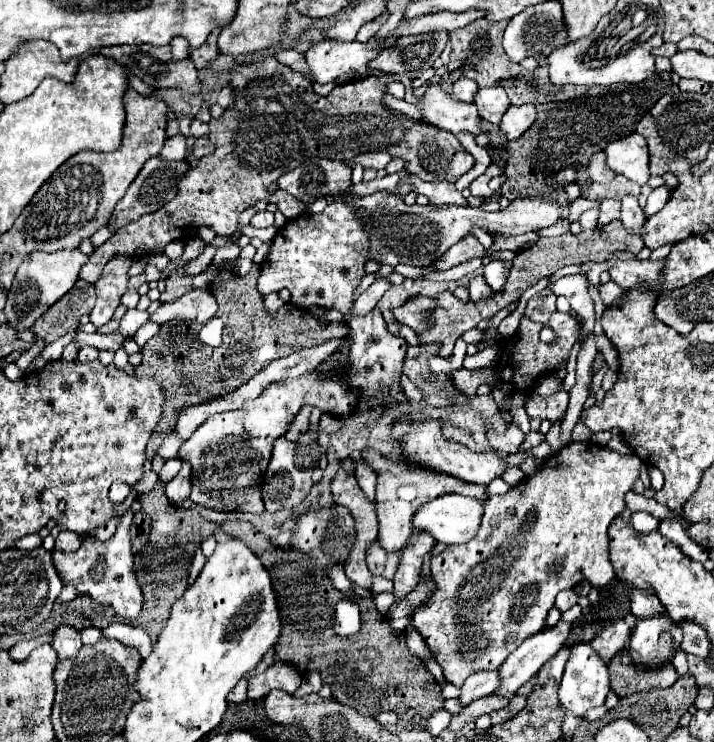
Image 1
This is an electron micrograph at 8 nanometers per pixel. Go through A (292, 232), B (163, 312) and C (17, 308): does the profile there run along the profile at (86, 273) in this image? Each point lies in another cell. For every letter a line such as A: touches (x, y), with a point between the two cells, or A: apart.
A: touches (298, 215)
B: apart
C: touches (81, 267)

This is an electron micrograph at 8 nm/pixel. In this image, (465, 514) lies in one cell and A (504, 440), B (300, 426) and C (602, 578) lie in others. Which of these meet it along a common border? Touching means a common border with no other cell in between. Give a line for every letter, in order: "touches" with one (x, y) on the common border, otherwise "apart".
A: apart
B: apart
C: touches (477, 530)

